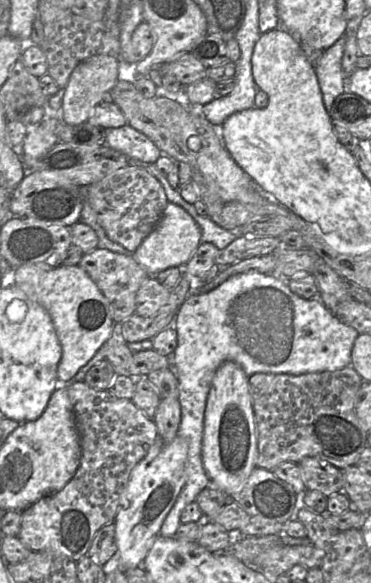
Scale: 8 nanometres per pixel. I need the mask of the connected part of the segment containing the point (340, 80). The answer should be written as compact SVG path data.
M342 36L330 48L324 50L323 55L315 66L323 103L329 114L338 96L343 93L351 93L344 90L345 77L342 71L342 58L345 43L345 36Z

